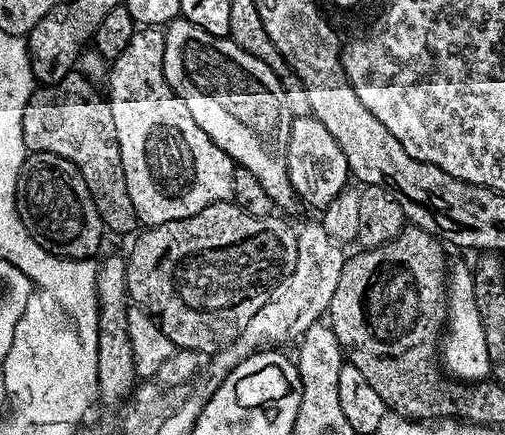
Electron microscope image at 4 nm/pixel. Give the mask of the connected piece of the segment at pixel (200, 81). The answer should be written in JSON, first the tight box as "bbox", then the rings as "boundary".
{"bbox":[163,19,296,207],"boundary":[[[176,19],[166,26],[163,38],[165,79],[181,103],[189,107],[197,127],[228,153],[238,168],[253,171],[276,206],[283,207],[296,194],[287,174],[293,110],[282,81],[230,36],[214,37],[193,23]]]}

